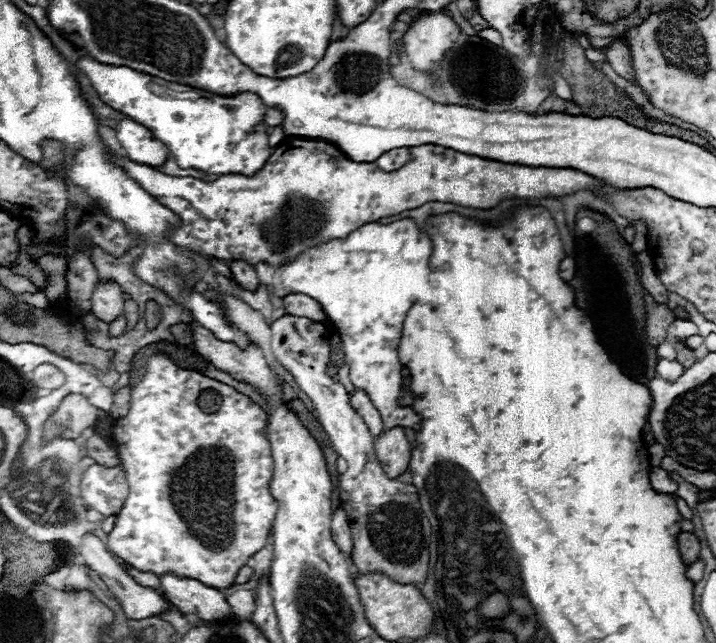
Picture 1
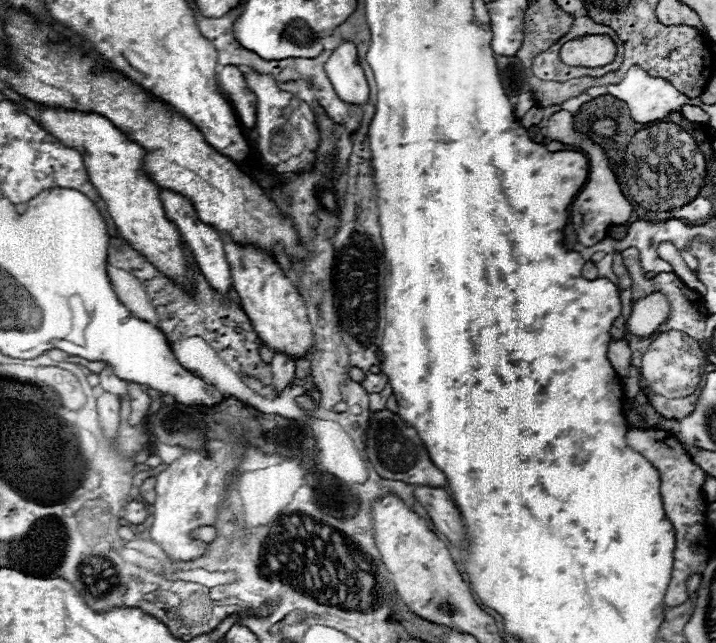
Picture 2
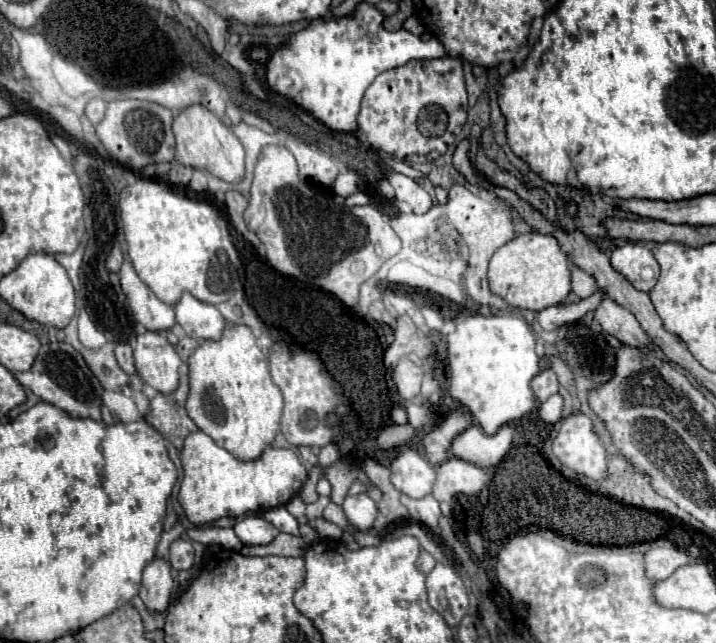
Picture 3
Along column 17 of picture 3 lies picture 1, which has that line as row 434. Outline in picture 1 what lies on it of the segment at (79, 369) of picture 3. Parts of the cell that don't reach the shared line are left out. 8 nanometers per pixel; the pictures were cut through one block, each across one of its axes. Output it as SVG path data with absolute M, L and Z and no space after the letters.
M356 388L356 390L350 394L350 404L352 404L352 408L362 416L362 420L366 422L368 430L372 432L372 436L378 436L378 434L384 430L380 412L376 410L376 406L372 404L370 396L368 396L364 390L358 390L358 388Z

